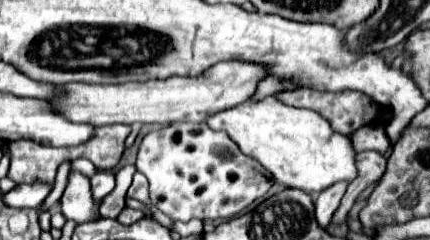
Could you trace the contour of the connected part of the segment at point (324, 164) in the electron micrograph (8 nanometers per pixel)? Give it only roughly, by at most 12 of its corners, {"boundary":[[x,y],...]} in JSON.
{"boundary":[[248,100],[206,118],[278,184],[316,194],[358,174],[318,112]]}

